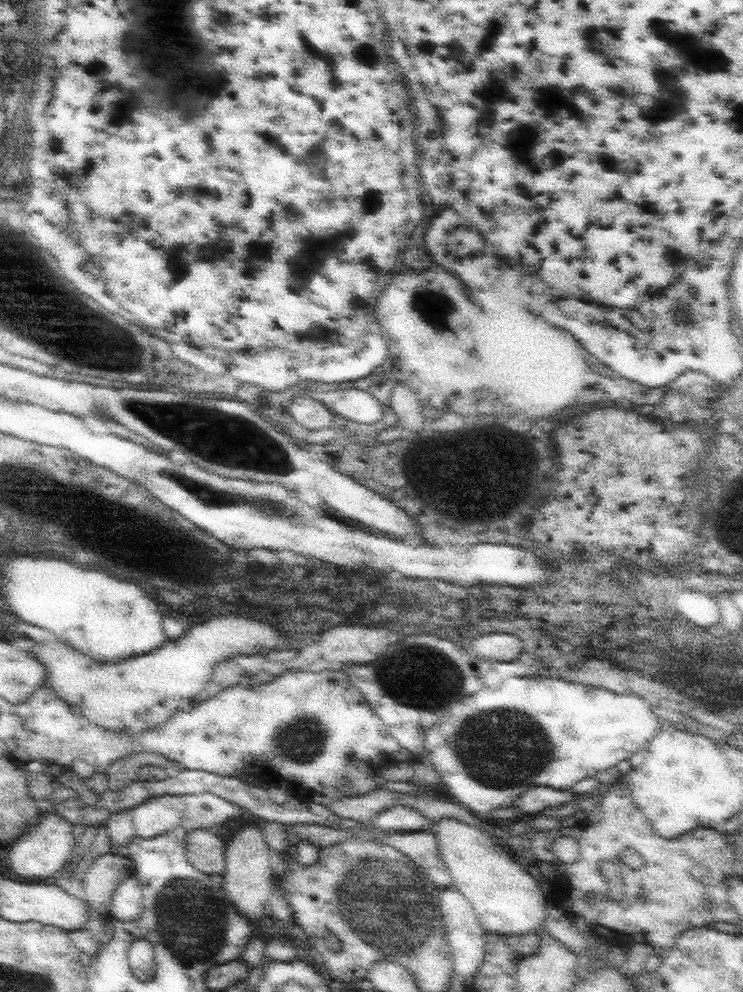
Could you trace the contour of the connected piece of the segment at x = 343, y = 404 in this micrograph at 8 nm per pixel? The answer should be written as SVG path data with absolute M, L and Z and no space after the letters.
M305 388L305 394L317 402L323 402L331 414L339 414L345 420L353 420L357 424L373 424L383 416L379 400L365 390L345 388L333 392L317 392Z

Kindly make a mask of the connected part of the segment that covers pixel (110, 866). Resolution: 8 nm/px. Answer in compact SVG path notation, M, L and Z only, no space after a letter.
M103 854L85 872L83 894L93 916L109 916L111 900L117 886L135 872L135 862L129 856Z

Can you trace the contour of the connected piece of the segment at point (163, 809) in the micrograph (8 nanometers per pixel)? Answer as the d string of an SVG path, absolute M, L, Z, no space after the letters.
M203 792L197 796L167 796L167 794L155 796L155 798L141 802L133 810L129 810L129 814L133 816L135 836L141 836L141 838L161 836L175 828L183 828L183 830L187 830L187 834L195 832L195 830L209 830L217 824L221 826L223 822L229 822L231 818L251 818L253 822L257 822L253 818L253 814L249 814L245 808L241 808L233 802L227 802L225 798L211 794L211 792Z

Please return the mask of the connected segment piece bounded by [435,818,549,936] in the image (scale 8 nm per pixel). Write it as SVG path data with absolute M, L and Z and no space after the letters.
M455 818L439 820L435 836L439 856L453 878L451 886L455 886L457 892L471 904L485 934L515 936L545 928L547 896L539 890L537 880L507 852L503 852L499 842L491 840L495 836L489 836L473 824L465 824Z

